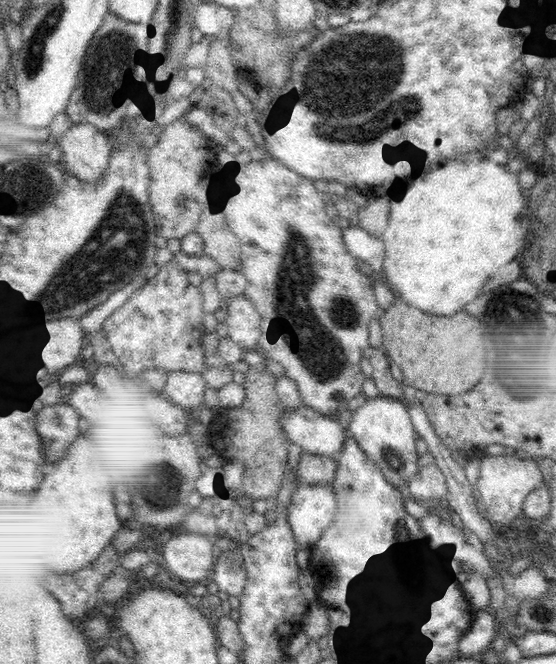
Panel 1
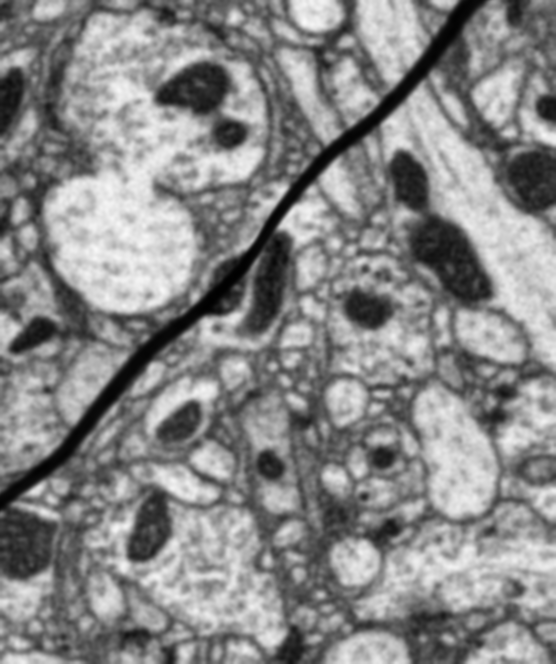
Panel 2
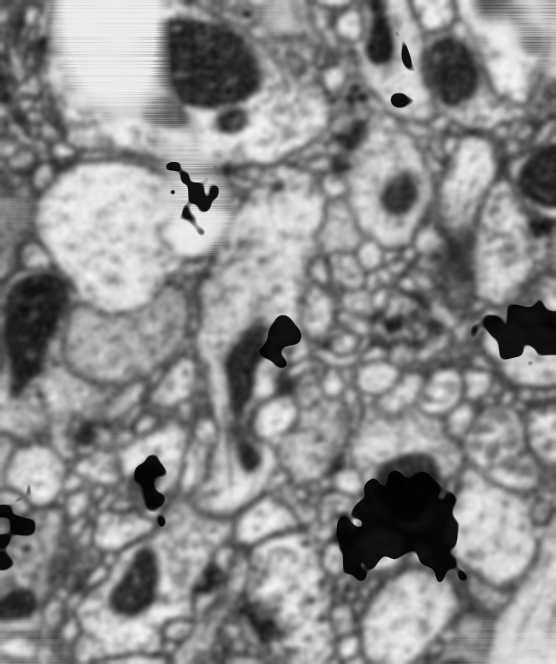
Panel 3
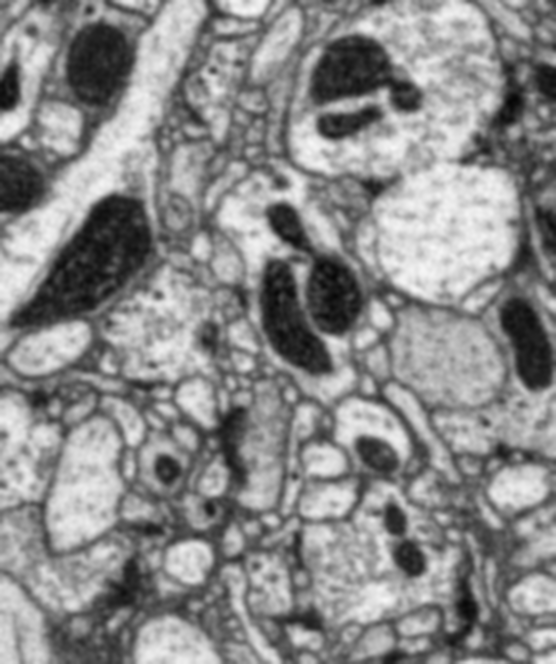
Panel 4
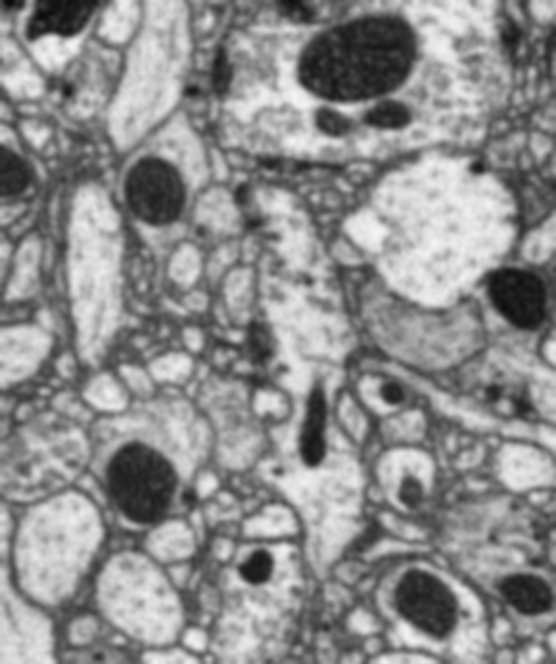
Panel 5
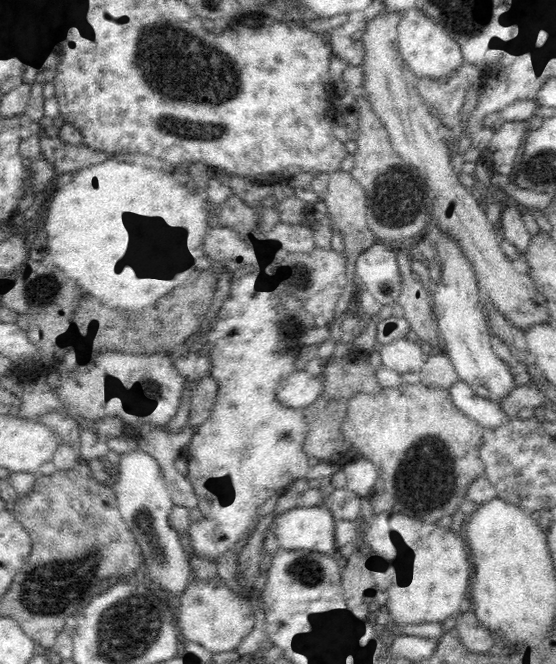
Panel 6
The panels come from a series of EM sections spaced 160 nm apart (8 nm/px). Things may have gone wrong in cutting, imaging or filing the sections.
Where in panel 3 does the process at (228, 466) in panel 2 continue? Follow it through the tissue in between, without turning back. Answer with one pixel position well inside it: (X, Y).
(275, 417)

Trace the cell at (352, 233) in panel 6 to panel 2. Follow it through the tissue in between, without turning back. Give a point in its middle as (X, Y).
(311, 265)

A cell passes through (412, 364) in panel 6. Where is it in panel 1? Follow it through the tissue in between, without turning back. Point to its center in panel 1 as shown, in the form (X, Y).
(186, 390)

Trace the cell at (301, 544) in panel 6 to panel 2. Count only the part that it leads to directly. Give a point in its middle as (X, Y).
(178, 480)

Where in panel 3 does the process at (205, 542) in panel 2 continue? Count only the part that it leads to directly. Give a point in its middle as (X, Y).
(154, 581)

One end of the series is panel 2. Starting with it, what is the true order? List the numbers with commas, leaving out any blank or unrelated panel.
2, 4, 1, 3, 5, 6

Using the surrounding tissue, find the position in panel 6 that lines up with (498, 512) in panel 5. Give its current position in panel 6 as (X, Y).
(56, 505)

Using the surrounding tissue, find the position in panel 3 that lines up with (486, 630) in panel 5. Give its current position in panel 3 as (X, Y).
(69, 630)

